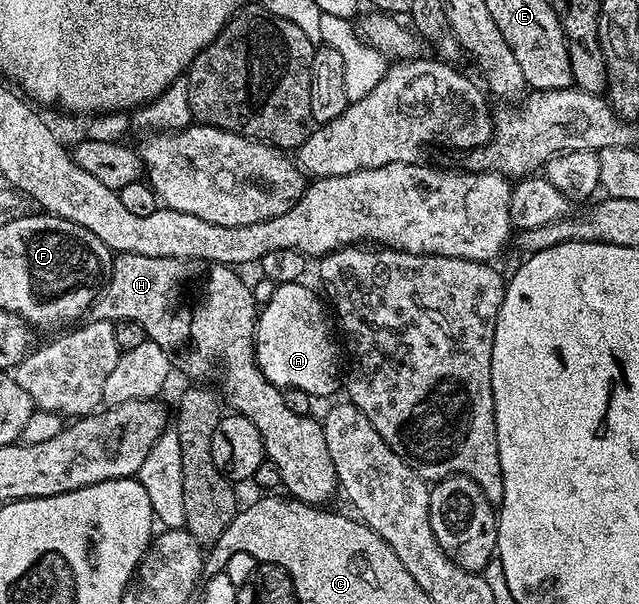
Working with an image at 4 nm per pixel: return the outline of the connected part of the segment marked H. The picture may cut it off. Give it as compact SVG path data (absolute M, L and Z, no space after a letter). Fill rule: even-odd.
M120 252L114 256L114 269L110 275L110 280L105 286L101 296L96 301L96 316L100 320L109 320L111 322L121 323L138 323L146 332L147 340L156 342L156 346L161 348L170 355L173 367L178 368L184 375L190 379L190 382L214 382L210 380L226 380L220 387L221 395L224 397L225 403L230 404L235 413L244 418L248 418L248 422L252 422L252 426L256 426L256 430L260 430L260 438L264 449L265 459L271 460L280 470L280 478L282 479L282 488L295 500L302 500L305 504L315 506L325 505L325 500L330 500L339 491L338 475L332 466L332 458L328 454L328 442L324 442L324 434L322 433L322 425L317 419L310 416L297 416L292 414L292 410L288 410L288 406L284 402L282 392L275 384L269 384L264 378L264 374L258 368L258 363L254 357L254 330L258 322L259 305L254 305L254 296L250 293L250 288L237 276L233 267L224 264L211 264L208 260L177 260L176 258L148 258L144 254L128 254Z

